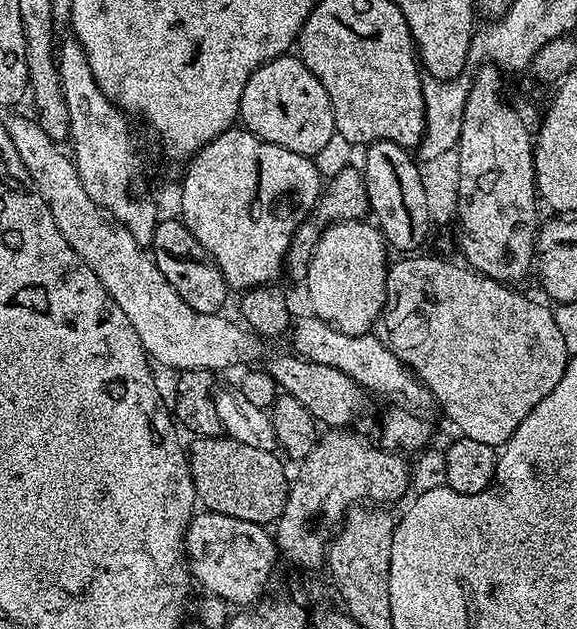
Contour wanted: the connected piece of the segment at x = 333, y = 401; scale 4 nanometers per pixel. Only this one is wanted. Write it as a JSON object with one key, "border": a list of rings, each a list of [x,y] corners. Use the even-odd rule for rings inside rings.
{"border":[[[288,353],[288,355],[275,355],[268,363],[265,370],[271,374],[276,388],[280,392],[297,397],[305,409],[315,418],[316,424],[327,429],[347,429],[363,411],[363,388],[353,381],[341,369],[333,369],[333,365],[317,365],[317,361],[304,359],[302,355]]]}

